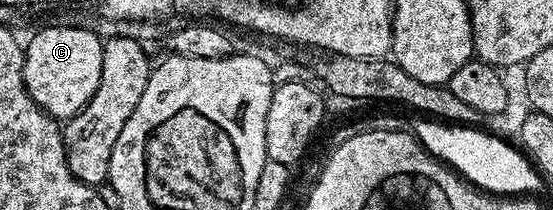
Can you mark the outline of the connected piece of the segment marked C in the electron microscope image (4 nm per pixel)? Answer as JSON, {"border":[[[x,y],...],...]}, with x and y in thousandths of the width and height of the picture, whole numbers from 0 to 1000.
{"border":[[[81,129],[45,214],[43,390],[51,448],[81,533],[99,562],[125,562],[159,490],[177,419],[186,195],[150,133]]]}

